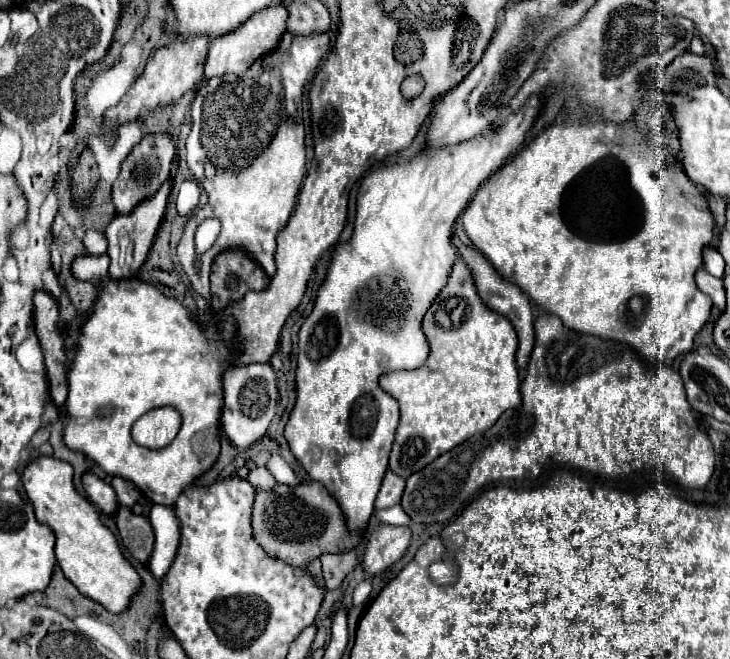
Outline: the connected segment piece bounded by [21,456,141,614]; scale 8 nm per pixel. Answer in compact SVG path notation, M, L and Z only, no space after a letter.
M41 456L23 470L21 482L35 508L37 520L55 532L55 556L65 578L71 580L85 598L105 606L105 610L113 614L125 612L141 590L141 578L121 554L113 532L101 522L95 506L75 490L73 466L51 456Z

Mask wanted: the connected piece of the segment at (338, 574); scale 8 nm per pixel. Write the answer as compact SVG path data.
M349 550L341 554L323 554L321 564L323 564L323 580L327 590L335 590L339 588L343 578L359 564L359 552Z

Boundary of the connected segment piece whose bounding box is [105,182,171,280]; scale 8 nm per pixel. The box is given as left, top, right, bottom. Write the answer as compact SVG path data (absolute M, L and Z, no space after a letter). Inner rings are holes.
M165 182L159 192L149 198L149 200L143 200L131 214L127 216L121 216L117 214L111 224L105 228L105 238L109 240L109 258L111 258L111 264L109 264L109 278L113 280L121 280L121 278L131 278L137 274L137 270L143 266L145 258L147 258L147 252L153 244L153 238L157 234L157 228L163 220L163 214L165 214L165 206L167 206L167 196L169 196L169 182Z

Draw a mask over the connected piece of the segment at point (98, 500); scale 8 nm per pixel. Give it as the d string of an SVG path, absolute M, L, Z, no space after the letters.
M87 472L83 476L83 488L87 492L87 498L103 512L103 514L109 514L113 516L119 508L119 502L117 502L117 494L113 490L113 486L105 484L101 478L97 478L93 472Z

